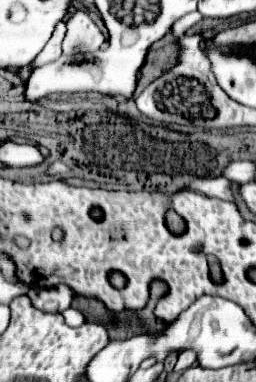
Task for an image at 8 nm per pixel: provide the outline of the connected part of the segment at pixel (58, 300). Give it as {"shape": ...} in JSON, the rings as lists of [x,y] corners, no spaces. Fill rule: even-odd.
{"shape":[[[58,285],[52,289],[38,289],[38,291],[36,291],[36,287],[32,287],[28,291],[28,297],[32,299],[32,305],[40,311],[62,313],[64,309],[70,307],[74,293],[66,285]]]}

